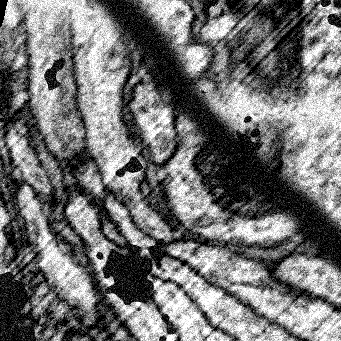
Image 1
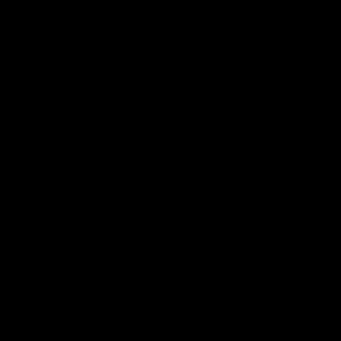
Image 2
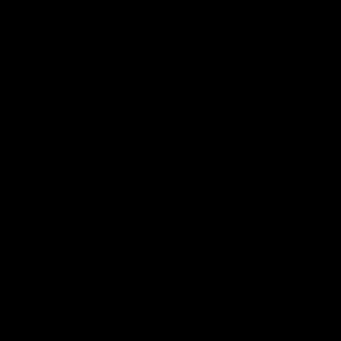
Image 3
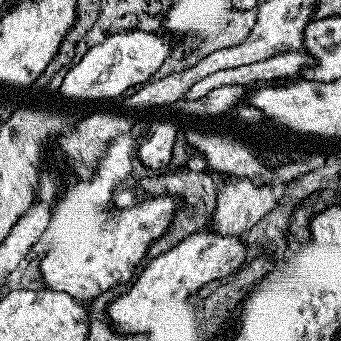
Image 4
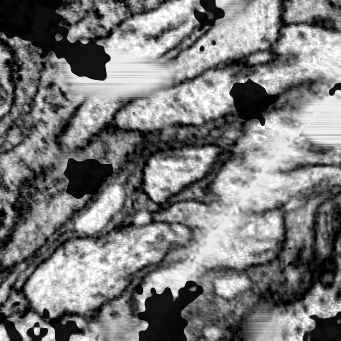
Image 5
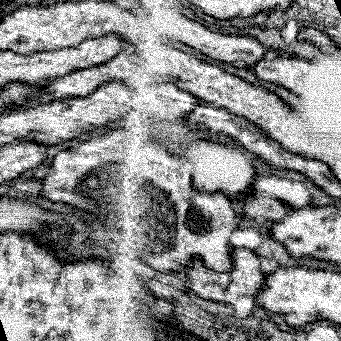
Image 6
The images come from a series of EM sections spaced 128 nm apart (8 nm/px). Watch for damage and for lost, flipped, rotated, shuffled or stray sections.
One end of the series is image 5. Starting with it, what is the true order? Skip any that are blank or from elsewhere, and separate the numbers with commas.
5, 4, 1, 6

